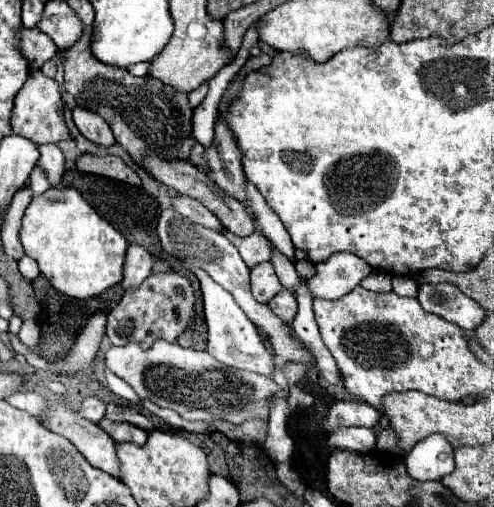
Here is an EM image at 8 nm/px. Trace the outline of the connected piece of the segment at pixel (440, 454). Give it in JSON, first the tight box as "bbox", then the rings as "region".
{"bbox":[406,435,454,481],"region":[[[430,435],[406,455],[406,467],[416,481],[440,481],[454,471],[454,449],[444,435]]]}

